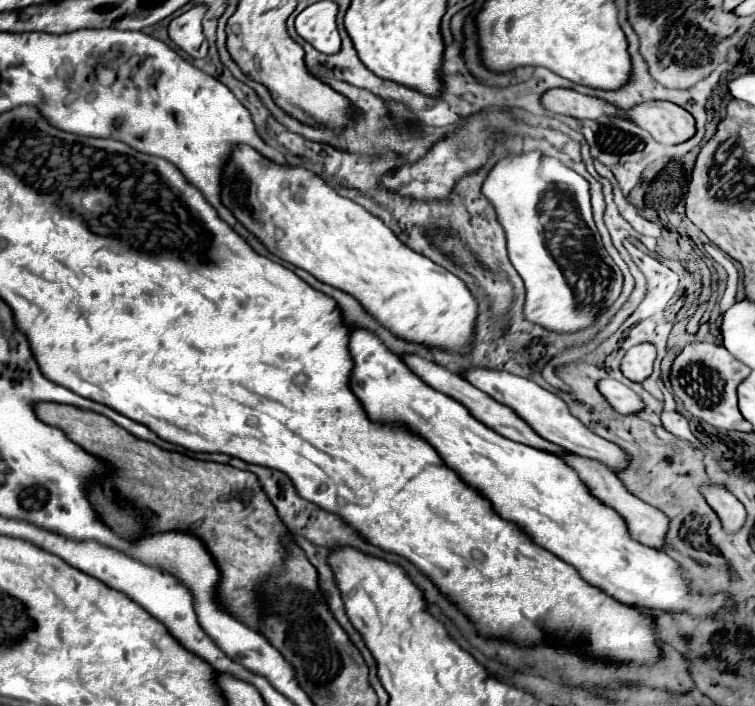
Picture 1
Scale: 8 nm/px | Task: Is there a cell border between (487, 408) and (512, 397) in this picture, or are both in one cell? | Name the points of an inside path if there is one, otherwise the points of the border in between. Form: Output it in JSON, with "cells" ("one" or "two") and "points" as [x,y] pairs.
{"cells":"two","points":[[464,376],[477,389],[484,391],[489,397],[501,403],[501,405],[510,407],[537,435],[566,449],[568,453]]}

